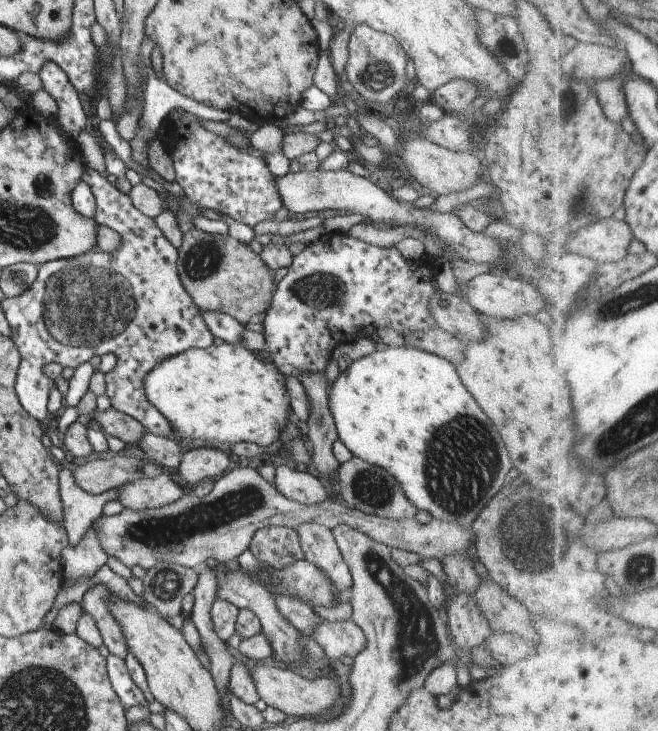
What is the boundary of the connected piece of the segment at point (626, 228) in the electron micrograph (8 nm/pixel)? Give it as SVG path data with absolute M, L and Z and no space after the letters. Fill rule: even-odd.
M613 217L583 227L563 246L572 262L583 254L596 260L597 264L602 264L617 262L629 255L633 238L636 236L626 219L618 220Z

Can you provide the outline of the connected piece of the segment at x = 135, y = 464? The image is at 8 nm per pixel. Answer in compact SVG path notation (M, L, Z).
M108 451L105 458L89 460L89 462L85 462L85 464L80 464L80 466L71 466L70 469L72 470L74 481L85 492L98 495L109 489L117 489L131 481L136 477L135 470L139 470L142 464L141 460L137 460L137 458L131 456L125 456L122 452L117 454Z

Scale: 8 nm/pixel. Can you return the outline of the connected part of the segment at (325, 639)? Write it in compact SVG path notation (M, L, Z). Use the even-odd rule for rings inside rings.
M351 620L343 622L323 622L314 627L311 638L323 649L330 660L339 660L343 656L355 658L364 648L366 636Z

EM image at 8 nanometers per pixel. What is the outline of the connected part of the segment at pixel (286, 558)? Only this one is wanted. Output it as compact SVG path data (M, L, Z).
M263 527L253 533L249 552L263 565L280 569L304 558L298 536L289 527Z

